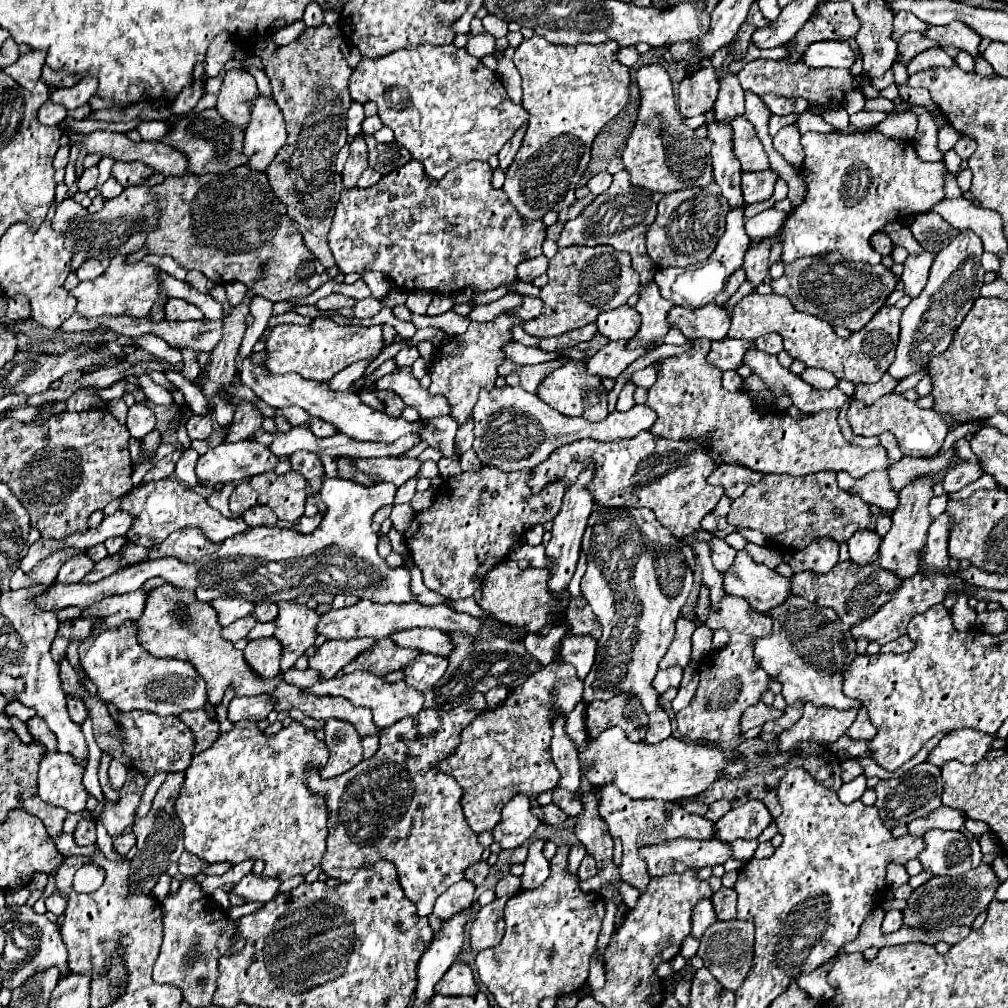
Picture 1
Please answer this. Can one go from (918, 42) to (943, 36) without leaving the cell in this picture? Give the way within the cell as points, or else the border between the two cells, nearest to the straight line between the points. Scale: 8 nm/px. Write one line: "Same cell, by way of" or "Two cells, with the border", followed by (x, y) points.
Two cells, with the border (922, 32), (923, 37), (927, 37), (927, 39), (932, 39), (933, 41), (935, 41), (935, 43), (937, 43), (937, 46)

